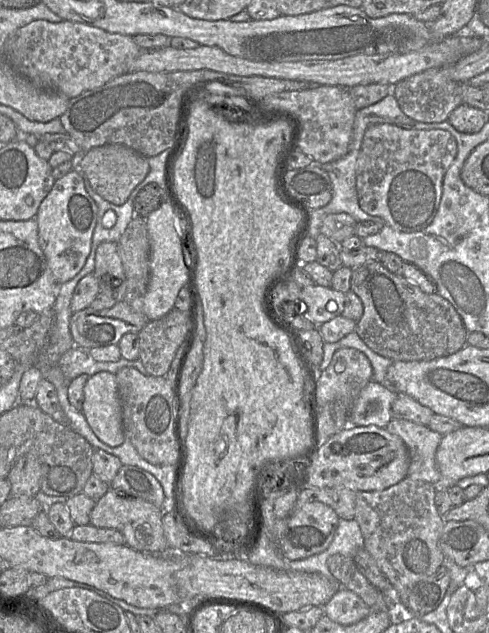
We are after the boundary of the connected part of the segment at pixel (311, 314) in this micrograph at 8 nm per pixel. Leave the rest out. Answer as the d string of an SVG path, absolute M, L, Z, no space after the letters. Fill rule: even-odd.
M314 284L302 287L297 300L305 303L304 308L301 306L300 313L305 314L312 322L320 326L341 315L345 304L345 294L331 287ZM329 301L334 301L337 305L336 310L333 312L326 309Z

